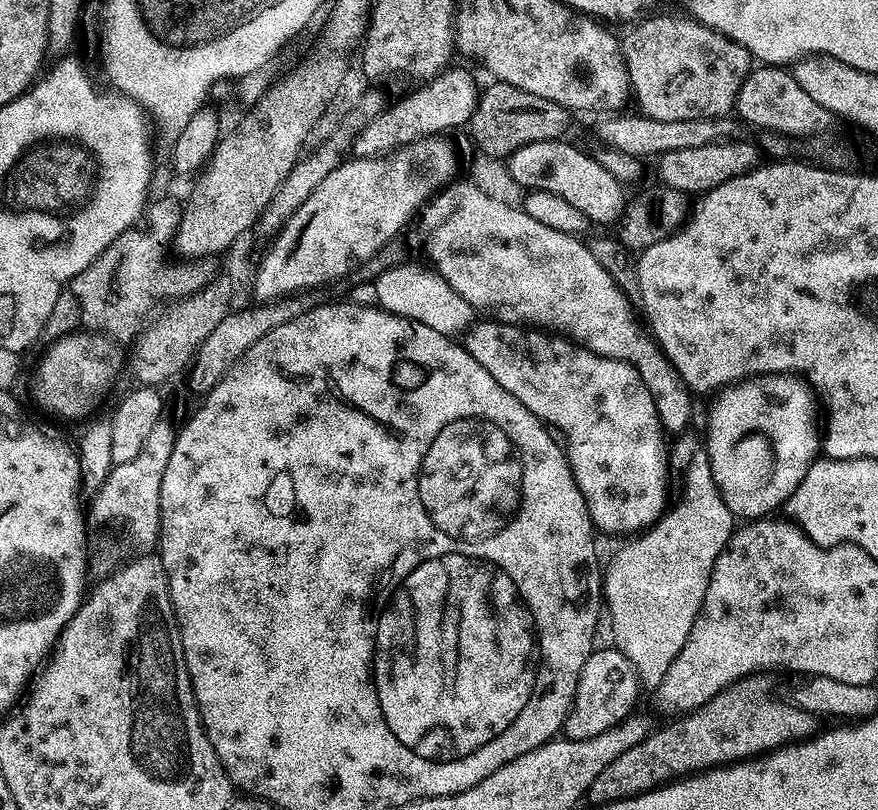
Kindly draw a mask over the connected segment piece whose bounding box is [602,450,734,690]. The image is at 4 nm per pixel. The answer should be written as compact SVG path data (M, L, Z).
M700 450L689 458L688 469L684 472L684 493L681 494L680 501L674 504L651 528L629 539L632 541L625 548L618 549L616 557L609 564L607 561L602 572L602 600L606 605L607 615L608 612L612 615L612 628L616 631L615 647L636 667L641 685L652 690L659 689L671 663L686 646L692 627L702 610L712 571L734 531L732 511L728 509L726 502L722 502L722 494L714 482L714 470L710 468L707 451Z

